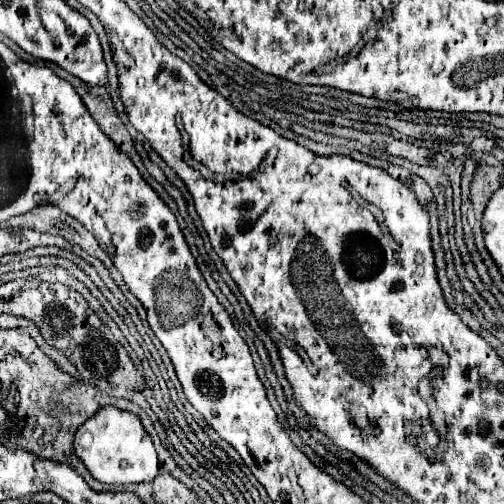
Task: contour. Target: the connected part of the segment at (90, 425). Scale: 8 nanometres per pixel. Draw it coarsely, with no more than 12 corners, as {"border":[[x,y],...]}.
{"border":[[102,407],[74,437],[100,483],[160,473],[142,421]]}

